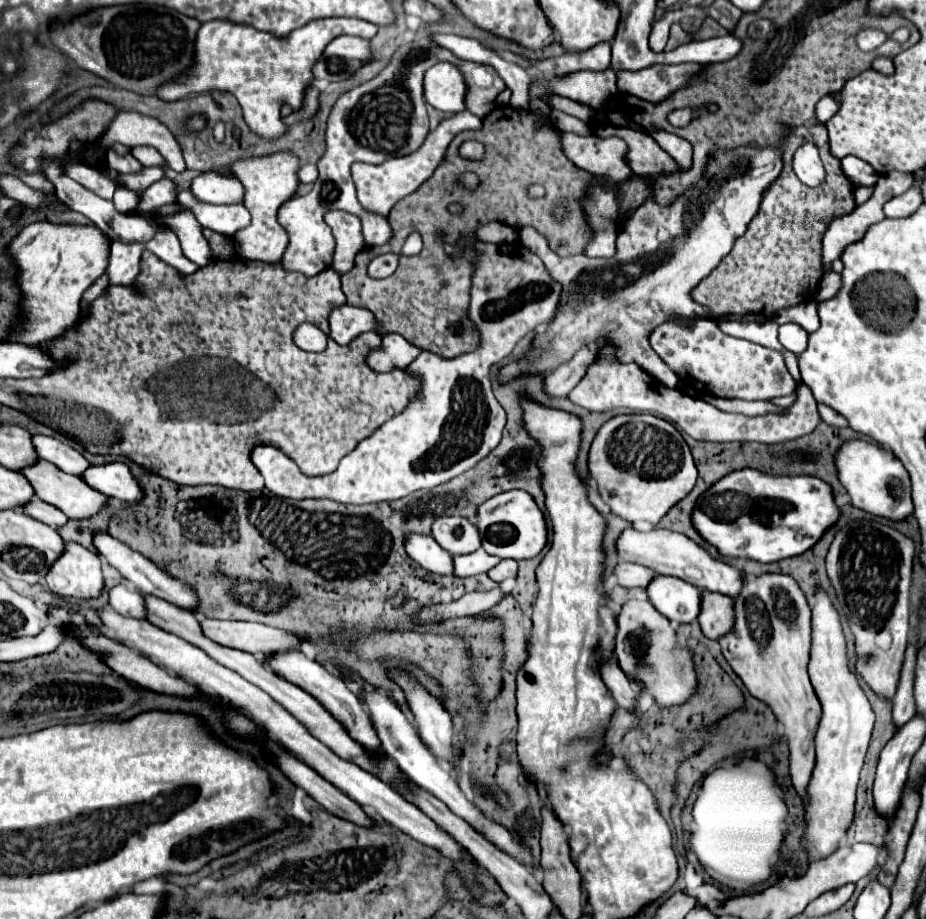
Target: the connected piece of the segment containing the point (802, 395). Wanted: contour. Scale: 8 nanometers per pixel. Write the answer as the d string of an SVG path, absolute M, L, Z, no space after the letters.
M608 347L600 353L598 361L588 369L586 377L572 389L568 395L572 403L582 405L590 411L608 411L608 409L628 409L632 413L652 413L652 415L664 415L678 427L682 427L692 439L698 441L758 441L758 443L784 443L802 435L808 435L816 429L820 423L818 403L812 395L812 391L806 385L800 385L798 401L788 407L784 415L760 415L760 417L746 417L746 415L734 415L724 413L716 409L714 405L690 397L688 393L680 389L670 389L650 377L644 369L640 369L636 363L620 363L614 355L614 349Z

